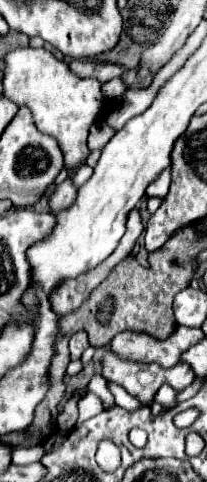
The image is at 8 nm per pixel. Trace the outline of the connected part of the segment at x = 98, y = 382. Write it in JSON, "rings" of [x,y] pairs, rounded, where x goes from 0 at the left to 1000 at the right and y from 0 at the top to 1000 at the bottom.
{"rings":[[[459,776],[459,780],[430,788],[420,805],[430,805],[449,817],[469,817],[469,822],[498,830],[498,842],[507,842],[507,846],[556,842],[556,838],[546,838],[546,822],[536,822],[536,813],[527,813],[517,793],[498,788],[498,780],[469,780],[469,776]]]}

